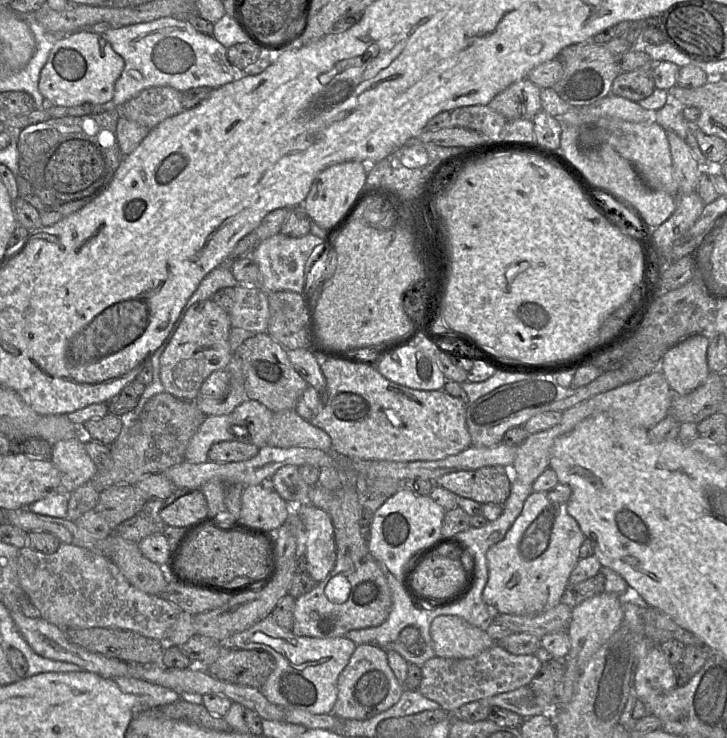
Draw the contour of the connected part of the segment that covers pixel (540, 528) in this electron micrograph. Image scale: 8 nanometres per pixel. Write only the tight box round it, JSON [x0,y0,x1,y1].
[483,483,586,615]

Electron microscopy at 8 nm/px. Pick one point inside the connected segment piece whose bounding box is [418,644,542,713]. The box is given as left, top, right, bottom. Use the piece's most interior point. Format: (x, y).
(450, 682)

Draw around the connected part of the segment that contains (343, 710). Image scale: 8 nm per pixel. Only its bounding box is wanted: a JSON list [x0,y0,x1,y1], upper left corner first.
[329,644,404,720]

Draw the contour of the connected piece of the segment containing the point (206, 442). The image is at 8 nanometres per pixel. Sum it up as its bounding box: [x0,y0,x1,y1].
[184,414,235,464]

